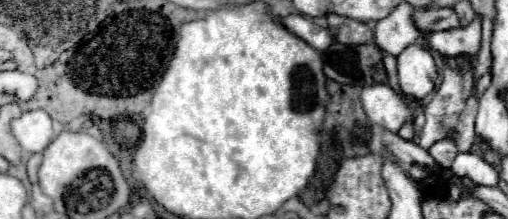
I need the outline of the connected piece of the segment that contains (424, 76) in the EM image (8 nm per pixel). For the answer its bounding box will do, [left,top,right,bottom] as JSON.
[398,45,436,99]

